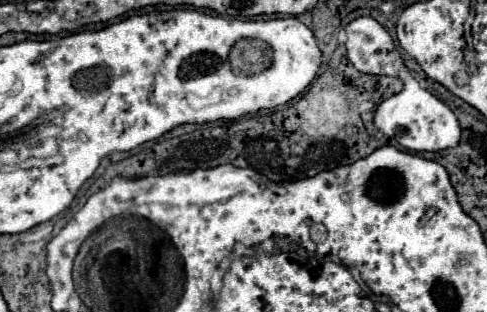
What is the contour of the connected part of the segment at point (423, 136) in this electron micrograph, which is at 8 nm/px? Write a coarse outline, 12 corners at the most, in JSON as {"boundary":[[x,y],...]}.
{"boundary":[[407,71],[375,111],[375,127],[405,149],[457,147],[455,113]]}

